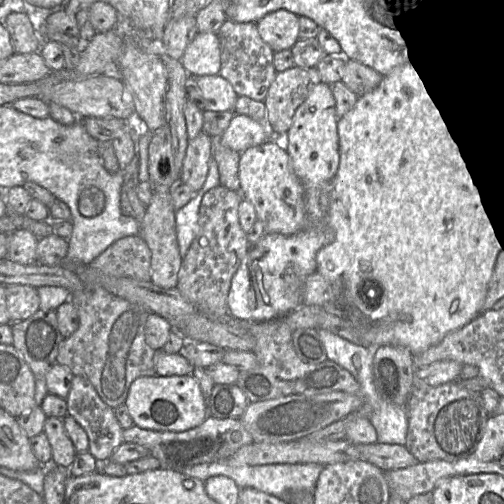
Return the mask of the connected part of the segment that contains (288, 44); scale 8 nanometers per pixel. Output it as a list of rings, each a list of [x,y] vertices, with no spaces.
[[[285,9],[264,16],[257,23],[262,40],[274,52],[291,49],[299,40],[299,17]]]

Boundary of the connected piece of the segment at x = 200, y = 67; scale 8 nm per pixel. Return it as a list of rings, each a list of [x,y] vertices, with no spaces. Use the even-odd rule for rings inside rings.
[[[198,33],[187,46],[182,65],[191,78],[218,75],[221,69],[220,42],[216,33]]]

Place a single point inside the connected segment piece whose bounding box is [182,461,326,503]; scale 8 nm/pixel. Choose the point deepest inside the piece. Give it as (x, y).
(282, 479)

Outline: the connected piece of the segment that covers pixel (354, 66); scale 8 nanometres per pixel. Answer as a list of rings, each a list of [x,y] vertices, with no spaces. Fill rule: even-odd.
[[[347,60],[342,72],[343,83],[359,97],[379,86],[384,76],[356,60]]]

